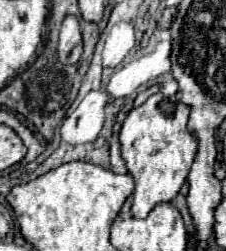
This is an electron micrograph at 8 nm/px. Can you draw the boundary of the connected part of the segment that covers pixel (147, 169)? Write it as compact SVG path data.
M155 93L143 105L133 107L125 117L119 141L121 157L135 179L131 205L133 217L145 219L157 203L173 201L181 185L185 183L197 153L197 137L187 129L189 111L191 109L177 97L165 97L163 93Z

